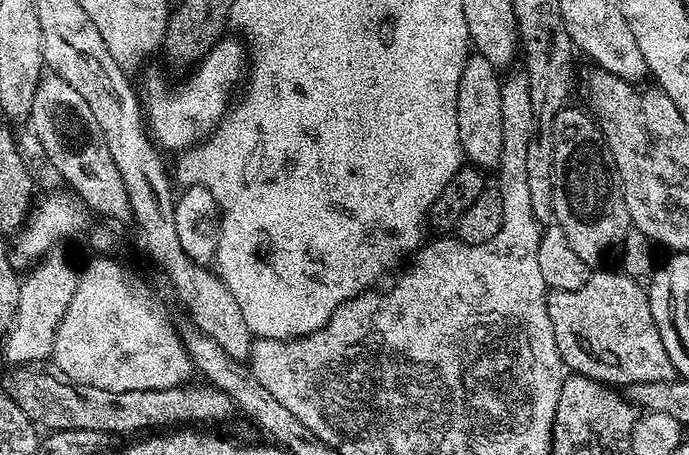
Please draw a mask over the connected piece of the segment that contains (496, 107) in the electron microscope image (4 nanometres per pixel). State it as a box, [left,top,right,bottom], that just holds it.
[458,55,506,170]

